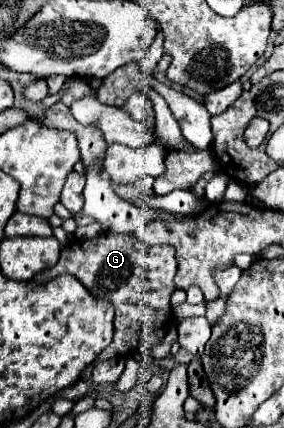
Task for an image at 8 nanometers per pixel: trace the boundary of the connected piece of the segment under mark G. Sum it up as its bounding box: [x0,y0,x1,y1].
[35,232,177,362]

